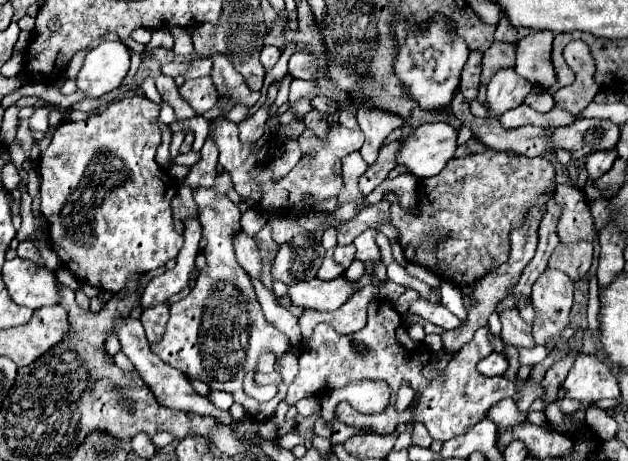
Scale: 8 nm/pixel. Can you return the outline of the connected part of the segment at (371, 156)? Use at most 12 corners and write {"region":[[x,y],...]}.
{"region":[[355,109],[365,133],[361,155],[377,159],[383,139],[405,121],[381,109]]}

